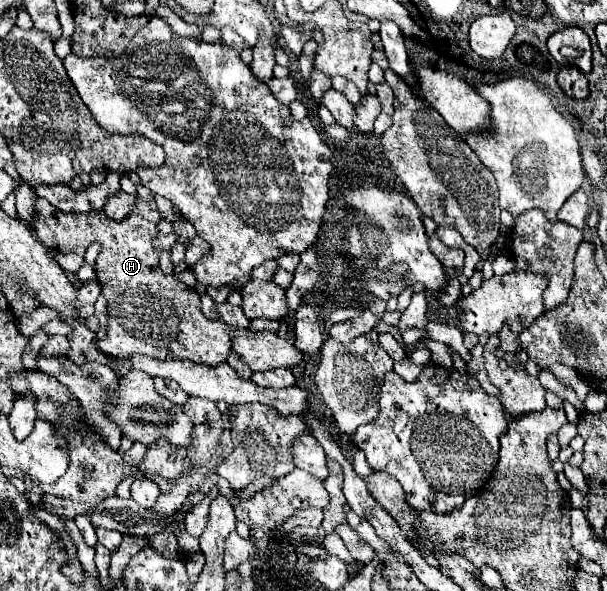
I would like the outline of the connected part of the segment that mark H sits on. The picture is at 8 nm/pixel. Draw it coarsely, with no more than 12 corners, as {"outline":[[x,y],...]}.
{"outline":[[36,200],[48,250],[84,254],[108,300],[98,348],[216,366],[232,328],[158,266],[158,208],[66,214]]}

